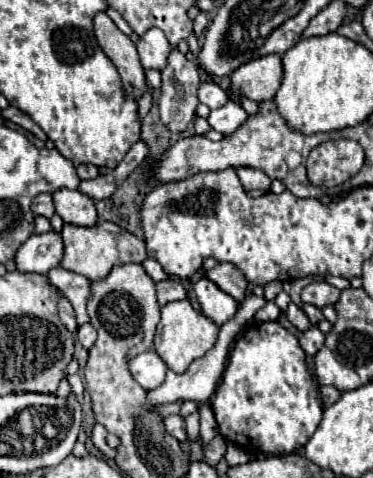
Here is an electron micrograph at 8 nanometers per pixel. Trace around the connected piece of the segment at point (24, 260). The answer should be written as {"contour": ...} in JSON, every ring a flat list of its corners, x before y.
{"contour":[[50,230,44,234,32,234,16,252,16,268,20,272,46,274,62,262,62,256,64,244,58,232]]}

